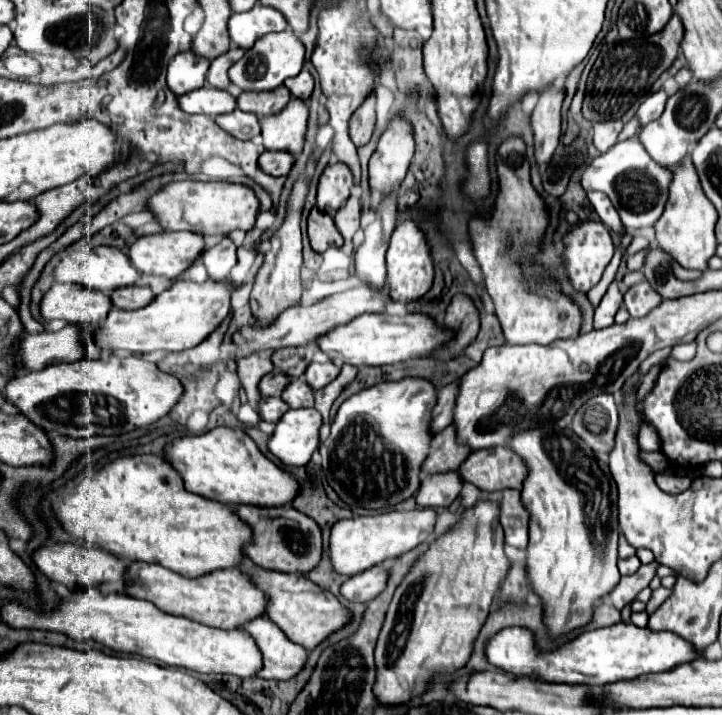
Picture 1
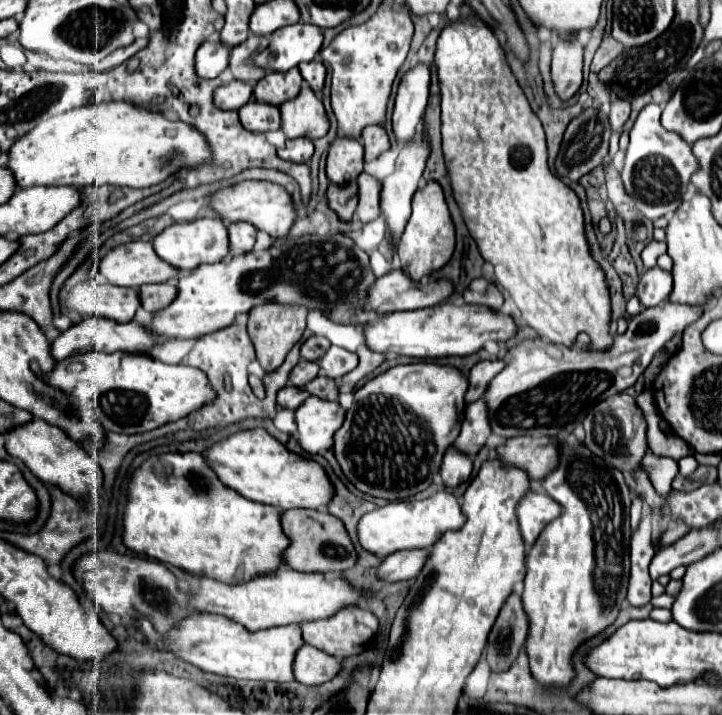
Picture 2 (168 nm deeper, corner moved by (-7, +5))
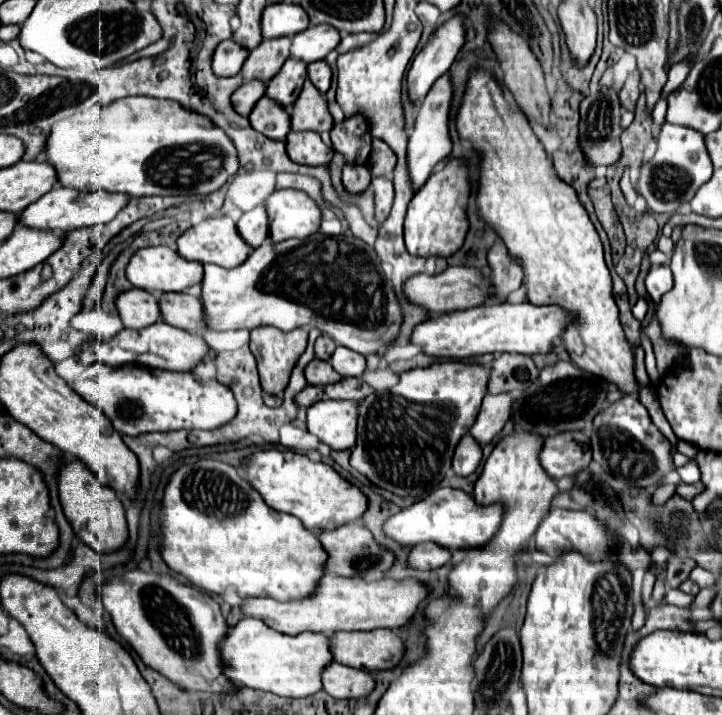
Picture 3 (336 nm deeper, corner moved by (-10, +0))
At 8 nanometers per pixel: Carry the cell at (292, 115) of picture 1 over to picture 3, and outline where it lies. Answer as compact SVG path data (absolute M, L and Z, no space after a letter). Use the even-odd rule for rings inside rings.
M310 80L304 82L304 88L292 106L290 122L294 132L322 134L322 132L330 132L334 126L334 120L328 112L326 98L322 96L320 90L316 90L316 86Z

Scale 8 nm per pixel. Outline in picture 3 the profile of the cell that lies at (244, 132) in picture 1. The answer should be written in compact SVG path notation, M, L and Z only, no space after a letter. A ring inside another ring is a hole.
M260 98L256 106L250 112L250 124L254 130L262 132L268 138L282 140L290 132L290 116L282 106L276 106L276 102L268 102L268 98Z

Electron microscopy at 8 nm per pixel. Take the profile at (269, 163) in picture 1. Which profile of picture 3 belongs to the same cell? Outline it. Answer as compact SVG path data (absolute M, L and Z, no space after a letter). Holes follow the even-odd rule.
M288 134L286 152L292 162L306 166L320 166L332 160L332 148L328 148L318 134Z

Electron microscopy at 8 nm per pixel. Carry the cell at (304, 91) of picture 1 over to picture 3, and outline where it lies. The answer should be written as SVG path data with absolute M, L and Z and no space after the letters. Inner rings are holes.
M322 60L322 62L312 62L308 64L308 78L312 80L312 84L322 92L326 94L328 88L330 88L330 80L332 80L332 70L330 66Z

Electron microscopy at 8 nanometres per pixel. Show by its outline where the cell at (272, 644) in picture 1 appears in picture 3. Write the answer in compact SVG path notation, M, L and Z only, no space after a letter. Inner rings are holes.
M330 662L322 670L322 686L332 698L362 698L374 688L374 678L356 668Z

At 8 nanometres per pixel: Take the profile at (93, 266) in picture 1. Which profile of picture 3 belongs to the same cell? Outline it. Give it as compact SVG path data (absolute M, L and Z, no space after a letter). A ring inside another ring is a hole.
M154 246L154 248L140 248L128 262L126 266L126 278L128 282L134 286L134 288L142 288L142 290L160 290L160 292L180 292L180 294L190 294L194 298L200 298L200 326L204 326L204 330L198 330L198 332L192 332L199 335L203 335L207 330L206 323L204 322L204 311L201 300L201 286L194 285L200 284L200 278L202 278L202 264L194 264L194 262L184 262L176 252L174 248L168 248L168 246Z

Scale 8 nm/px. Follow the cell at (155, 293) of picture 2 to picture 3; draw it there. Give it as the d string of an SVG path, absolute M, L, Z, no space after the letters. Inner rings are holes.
M164 292L160 296L160 318L170 326L188 332L204 330L204 326L200 326L200 298L190 294Z

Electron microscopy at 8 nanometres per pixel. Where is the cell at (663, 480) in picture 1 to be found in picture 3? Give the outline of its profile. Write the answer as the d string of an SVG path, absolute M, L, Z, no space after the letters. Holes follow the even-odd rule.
M680 482L678 484L678 488L676 488L676 492L684 498L684 500L692 500L696 494L700 494L704 490L704 486L702 486L702 482L698 482L698 484L684 484L684 482Z

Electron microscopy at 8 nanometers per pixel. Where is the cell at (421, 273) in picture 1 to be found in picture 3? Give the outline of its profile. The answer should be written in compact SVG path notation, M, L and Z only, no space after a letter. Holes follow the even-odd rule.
M450 160L440 166L410 200L406 222L404 222L404 242L406 250L412 256L420 258L450 258L456 250L460 250L464 236L468 232L466 220L466 200L468 200L470 184L468 172L462 160Z

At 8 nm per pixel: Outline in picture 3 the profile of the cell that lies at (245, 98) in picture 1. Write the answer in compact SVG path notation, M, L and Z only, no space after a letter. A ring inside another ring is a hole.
M290 58L282 66L282 70L268 82L266 96L276 100L278 104L282 104L284 108L288 108L298 98L304 80L306 80L306 64L292 62L292 58Z

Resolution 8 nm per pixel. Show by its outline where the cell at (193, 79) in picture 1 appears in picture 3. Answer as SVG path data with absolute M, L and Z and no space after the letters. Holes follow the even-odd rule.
M224 40L218 44L212 58L212 72L216 76L236 76L248 52L242 46L236 46L232 40Z

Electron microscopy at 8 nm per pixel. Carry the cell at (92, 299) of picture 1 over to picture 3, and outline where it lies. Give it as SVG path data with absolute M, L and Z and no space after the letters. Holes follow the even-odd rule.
M126 290L114 300L114 304L124 328L140 330L142 326L150 326L152 322L160 320L158 300L144 290Z

